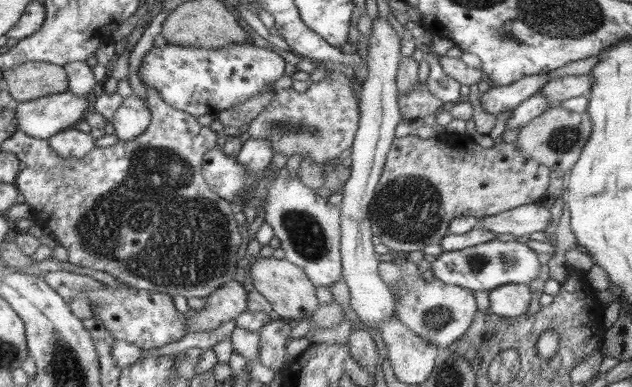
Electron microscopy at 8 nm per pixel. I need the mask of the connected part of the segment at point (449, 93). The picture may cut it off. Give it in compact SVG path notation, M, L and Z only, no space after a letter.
M425 48L424 58L429 63L429 76L426 79L429 91L444 101L447 105L455 104L461 101L459 92L460 83L443 72L439 55L434 54L428 48Z

